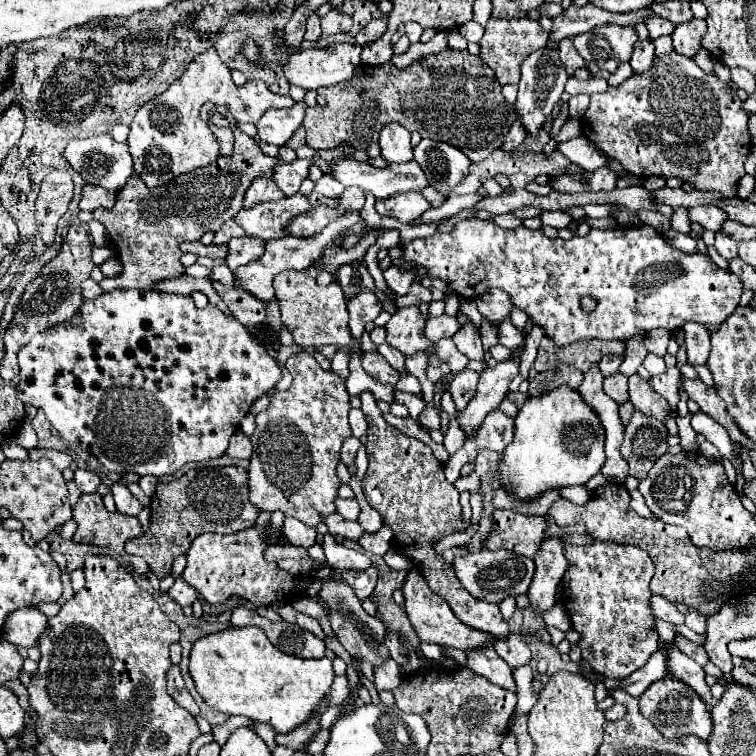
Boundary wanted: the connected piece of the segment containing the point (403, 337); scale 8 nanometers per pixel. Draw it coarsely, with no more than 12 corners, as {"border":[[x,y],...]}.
{"border":[[417,306],[399,308],[385,326],[387,342],[407,358],[427,352],[444,362],[423,338]]}

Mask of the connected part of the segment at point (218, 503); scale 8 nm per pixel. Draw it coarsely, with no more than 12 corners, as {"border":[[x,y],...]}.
{"border":[[197,468],[159,484],[151,528],[125,550],[157,578],[203,532],[257,518],[247,470]]}

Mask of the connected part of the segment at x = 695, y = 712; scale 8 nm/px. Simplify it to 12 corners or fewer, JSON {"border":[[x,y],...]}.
{"border":[[665,676],[639,712],[667,738],[707,740],[713,722],[693,690]]}

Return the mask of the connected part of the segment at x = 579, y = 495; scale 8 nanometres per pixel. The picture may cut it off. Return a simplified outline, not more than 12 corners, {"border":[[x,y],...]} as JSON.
{"border":[[583,485],[561,488],[560,496],[583,505],[590,493]]}

